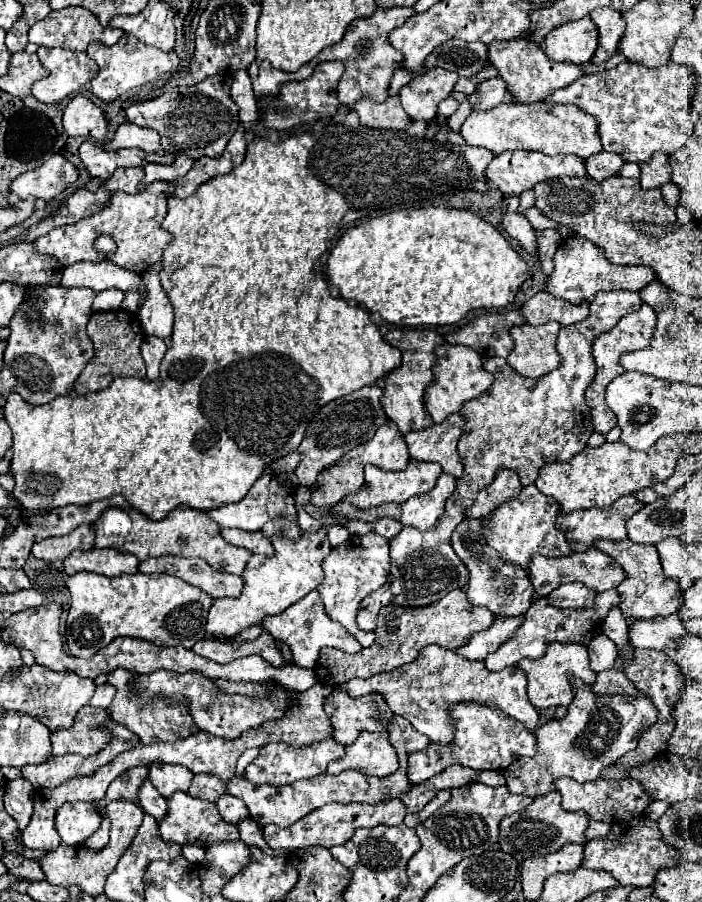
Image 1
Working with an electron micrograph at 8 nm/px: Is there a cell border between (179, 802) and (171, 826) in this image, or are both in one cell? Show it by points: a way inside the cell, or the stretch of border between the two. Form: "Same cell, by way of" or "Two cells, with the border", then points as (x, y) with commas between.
Same cell, by way of (183, 828), (172, 828)

